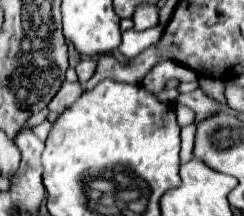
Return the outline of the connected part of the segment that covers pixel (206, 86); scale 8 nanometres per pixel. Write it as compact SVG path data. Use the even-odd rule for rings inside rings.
M200 77L200 89L206 91L210 97L216 97L216 101L224 101L224 83L218 79L206 79Z

